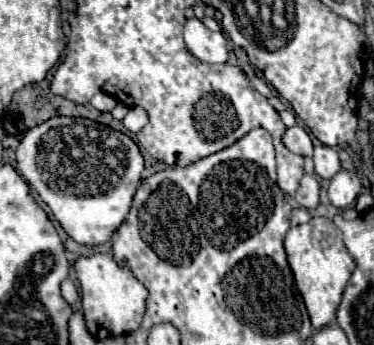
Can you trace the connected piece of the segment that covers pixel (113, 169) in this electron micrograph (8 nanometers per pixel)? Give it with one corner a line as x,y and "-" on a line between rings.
50,118
28,130
16,150
16,170
50,206
66,234
80,244
104,244
124,222
132,196
140,184
144,158
132,138
88,118

